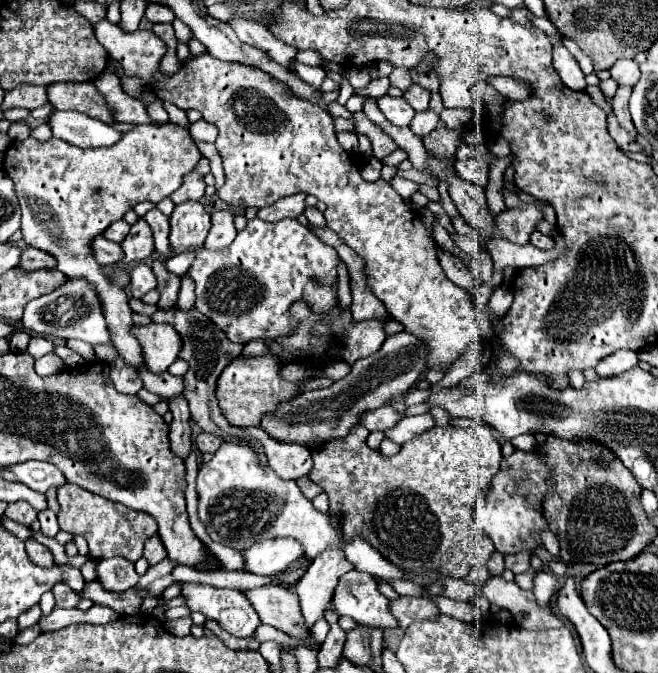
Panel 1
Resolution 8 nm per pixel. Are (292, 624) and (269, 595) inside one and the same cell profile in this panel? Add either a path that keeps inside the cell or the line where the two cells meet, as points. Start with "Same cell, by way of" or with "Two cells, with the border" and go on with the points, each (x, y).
Same cell, by way of (271, 614)

